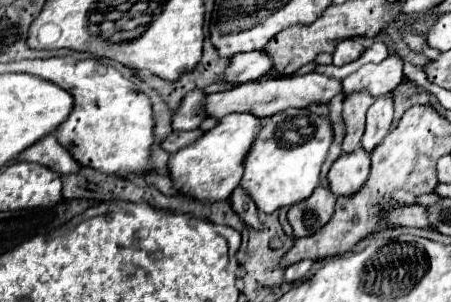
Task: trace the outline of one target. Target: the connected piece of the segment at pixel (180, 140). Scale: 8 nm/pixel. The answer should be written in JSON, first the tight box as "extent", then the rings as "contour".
{"extent":[163,130,205,154],"contour":[[[191,130],[191,132],[173,132],[167,140],[163,140],[163,148],[167,150],[167,152],[171,152],[171,154],[175,154],[175,152],[179,152],[181,148],[185,148],[185,146],[191,146],[191,142],[197,142],[197,138],[201,138],[205,132],[203,130]]]}

